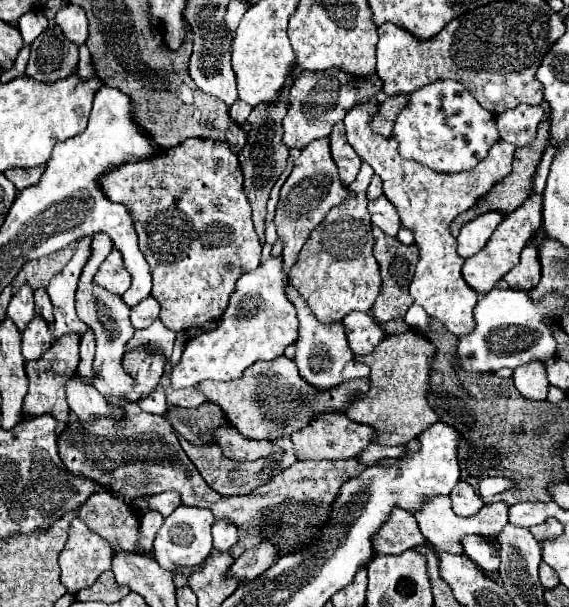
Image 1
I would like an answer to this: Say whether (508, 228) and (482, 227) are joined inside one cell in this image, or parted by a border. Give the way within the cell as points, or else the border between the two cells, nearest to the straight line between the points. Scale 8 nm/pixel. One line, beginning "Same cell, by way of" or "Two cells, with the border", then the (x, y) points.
Two cells, with the border (465, 260), (483, 250), (483, 247), (491, 238), (499, 223), (504, 219), (504, 216)

